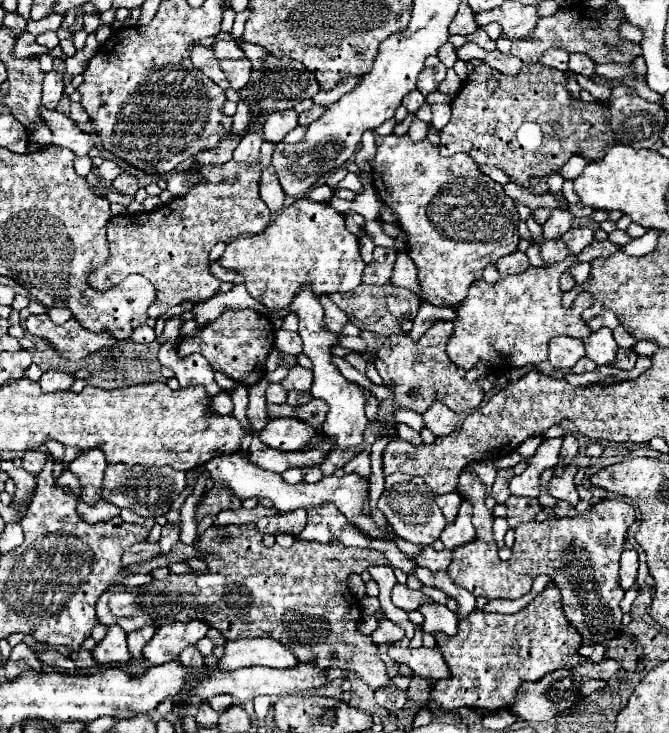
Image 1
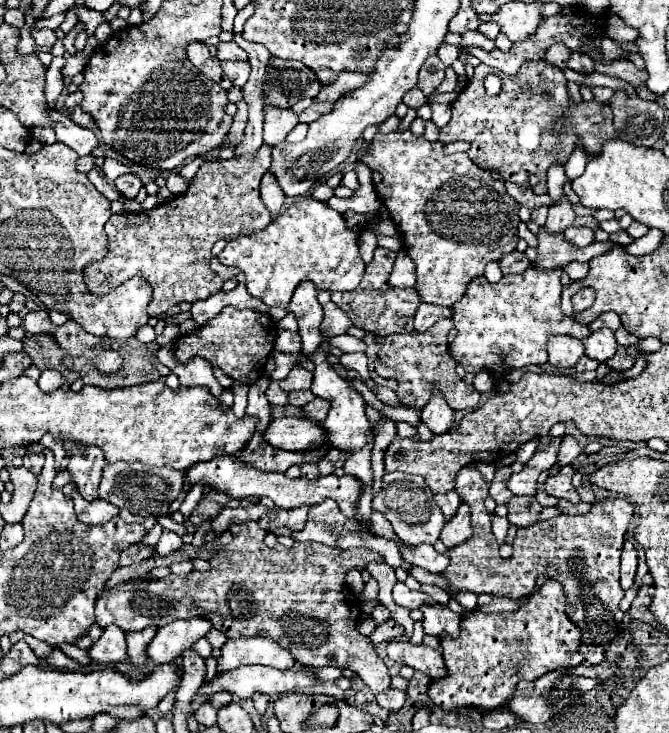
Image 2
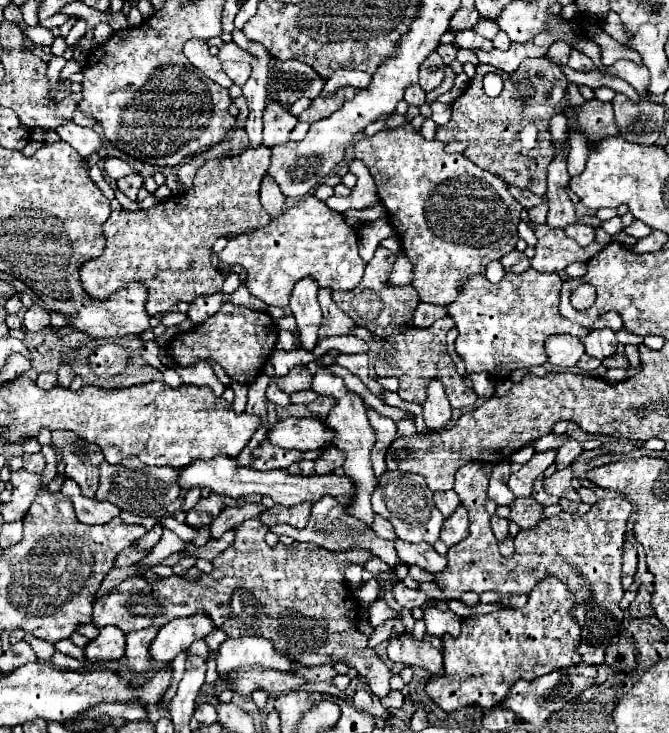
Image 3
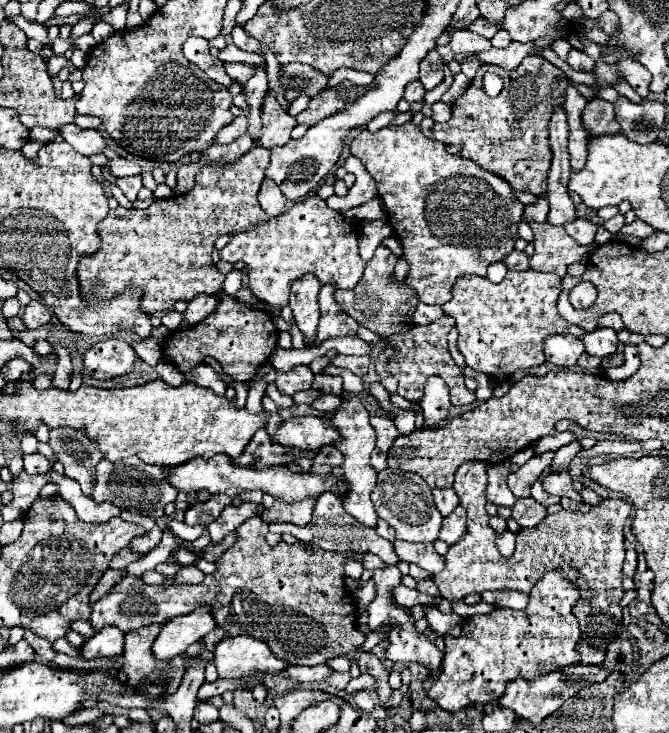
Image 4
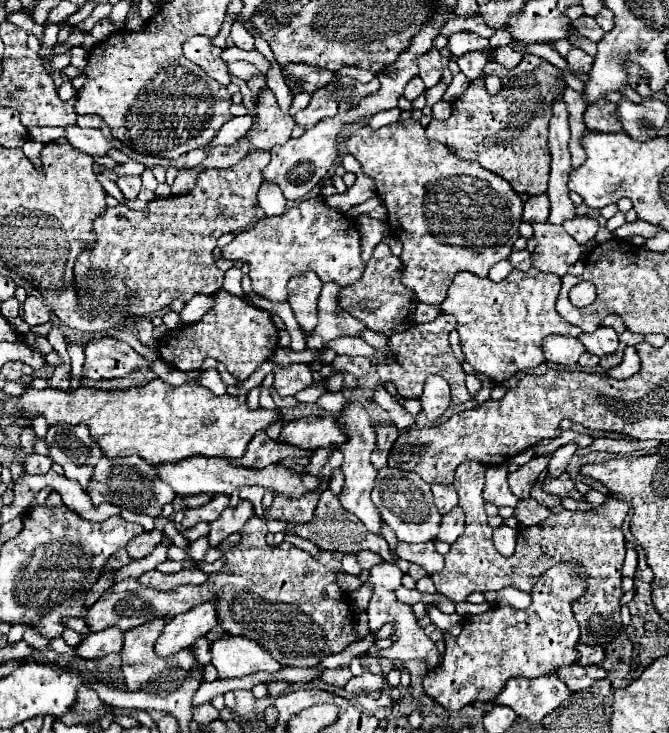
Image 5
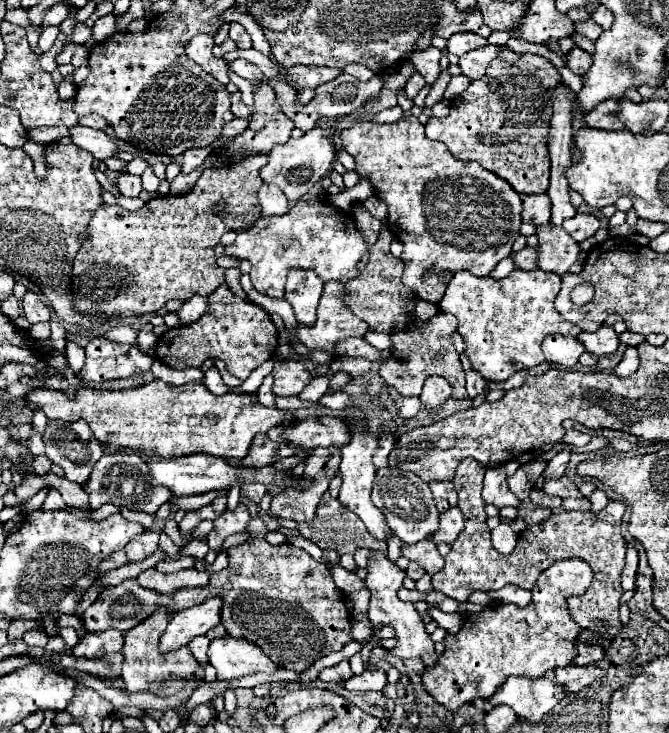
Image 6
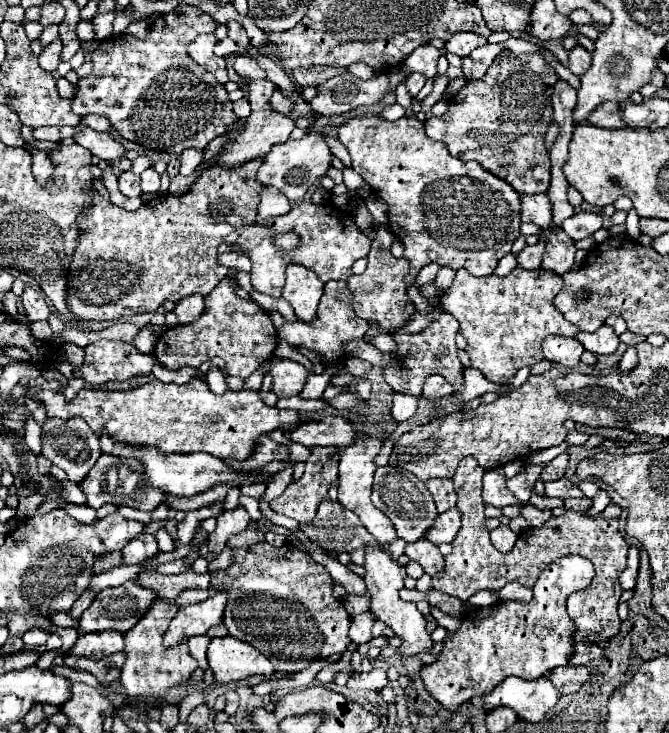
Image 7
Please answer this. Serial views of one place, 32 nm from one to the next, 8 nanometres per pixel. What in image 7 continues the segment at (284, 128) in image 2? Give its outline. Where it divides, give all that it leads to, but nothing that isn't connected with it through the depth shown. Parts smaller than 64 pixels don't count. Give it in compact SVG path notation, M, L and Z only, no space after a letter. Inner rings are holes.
M248 80L248 88L250 88L250 102L252 102L252 112L246 118L246 126L242 128L240 134L222 134L220 138L212 140L206 148L204 154L204 162L200 164L198 172L202 172L208 166L224 166L224 168L232 168L238 166L242 162L248 162L252 158L262 158L270 152L270 148L274 144L284 144L290 136L290 132L294 130L294 120L286 118L284 114L276 112L270 104L270 98L274 94L274 84L270 80Z

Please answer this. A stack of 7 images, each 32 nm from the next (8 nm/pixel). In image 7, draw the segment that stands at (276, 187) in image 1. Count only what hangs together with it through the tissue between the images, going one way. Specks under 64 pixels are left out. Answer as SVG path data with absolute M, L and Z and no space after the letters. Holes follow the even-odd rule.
M262 186L260 204L258 204L258 222L264 222L266 218L272 218L272 216L288 214L290 208L292 206L288 198L284 198L280 190L276 190L274 186Z

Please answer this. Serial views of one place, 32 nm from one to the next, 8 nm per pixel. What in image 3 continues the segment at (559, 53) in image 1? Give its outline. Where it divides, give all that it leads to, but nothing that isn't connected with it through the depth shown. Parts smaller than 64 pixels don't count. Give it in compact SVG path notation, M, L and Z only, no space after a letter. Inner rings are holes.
M554 42L550 48L548 48L548 54L546 58L550 58L554 64L558 66L564 66L568 62L568 56L570 56L570 46L566 46L566 42Z

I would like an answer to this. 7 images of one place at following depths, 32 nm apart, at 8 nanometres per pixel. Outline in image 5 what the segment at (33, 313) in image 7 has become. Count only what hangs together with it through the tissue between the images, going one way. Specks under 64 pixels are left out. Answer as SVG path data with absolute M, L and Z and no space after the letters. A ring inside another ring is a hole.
M28 296L26 304L24 304L24 320L28 322L28 326L38 326L50 320L50 310L48 306L36 298L36 296Z

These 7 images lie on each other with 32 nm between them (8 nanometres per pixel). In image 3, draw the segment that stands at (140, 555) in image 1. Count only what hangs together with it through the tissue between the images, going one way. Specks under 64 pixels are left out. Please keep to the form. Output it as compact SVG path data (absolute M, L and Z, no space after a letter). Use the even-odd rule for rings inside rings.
M128 546L124 548L118 558L116 558L116 566L118 568L124 568L124 566L132 566L132 564L138 564L142 558L146 558L150 552L148 550L140 550L136 546Z

